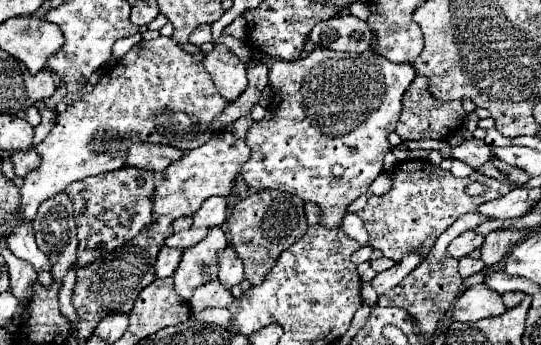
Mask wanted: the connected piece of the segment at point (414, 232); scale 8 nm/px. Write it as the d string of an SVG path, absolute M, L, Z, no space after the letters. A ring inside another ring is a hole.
M406 160L402 164L396 164L392 176L392 190L384 196L370 196L368 204L358 212L358 216L370 234L370 246L382 250L382 254L392 258L394 262L400 262L406 252L422 254L422 258L428 256L436 238L462 214L476 212L480 204L502 198L512 190L512 184L482 176L478 172L466 178L456 178L452 176L452 172L430 164L428 160ZM478 180L486 186L486 192L480 196L468 196L466 186Z

